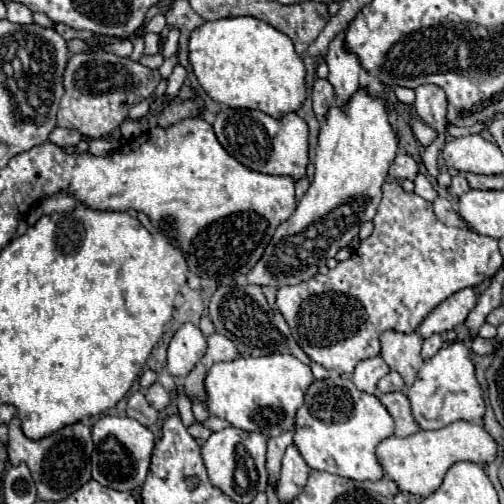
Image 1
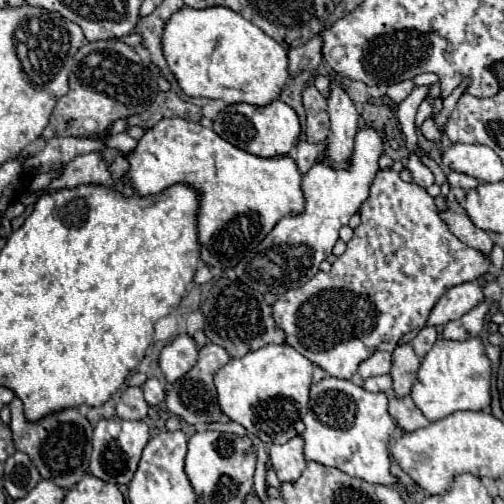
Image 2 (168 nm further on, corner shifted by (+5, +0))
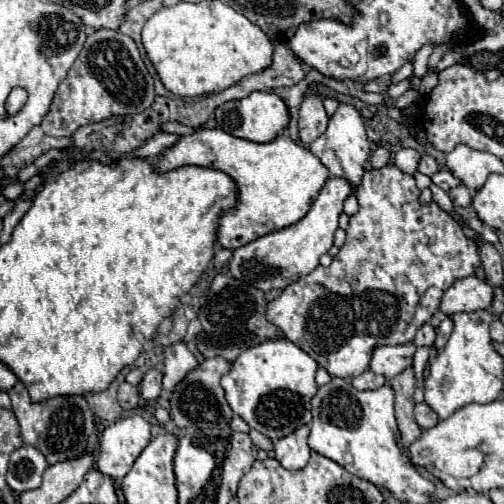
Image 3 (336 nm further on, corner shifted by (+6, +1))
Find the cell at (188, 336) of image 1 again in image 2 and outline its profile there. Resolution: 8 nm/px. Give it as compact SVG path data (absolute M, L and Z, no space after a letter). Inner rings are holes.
M181 333L167 343L159 355L159 367L169 383L181 379L197 361L197 343L191 335Z

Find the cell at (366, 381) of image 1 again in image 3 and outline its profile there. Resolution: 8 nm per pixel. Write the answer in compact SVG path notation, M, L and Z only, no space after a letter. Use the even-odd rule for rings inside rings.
M396 344L396 346L378 346L372 354L370 370L382 374L386 380L398 376L402 370L412 366L416 346L414 344Z

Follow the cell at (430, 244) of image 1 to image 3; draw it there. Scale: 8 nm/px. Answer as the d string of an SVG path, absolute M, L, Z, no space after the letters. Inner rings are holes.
M394 164L366 172L362 184L358 186L360 210L350 216L346 244L340 248L330 268L318 266L312 274L284 288L276 300L268 302L268 322L276 324L290 342L308 352L324 370L330 372L330 376L356 378L370 364L372 350L376 346L408 343L404 338L406 326L412 322L418 302L426 298L426 290L446 290L456 280L472 276L480 266L476 242L466 238L460 224L450 214L440 210L438 204L432 202L422 206L418 196L420 190L414 178L398 170Z

